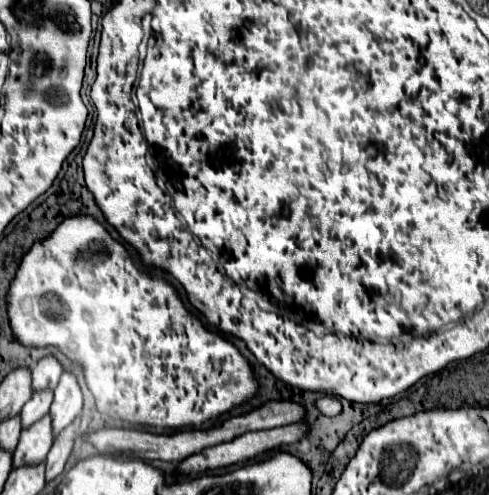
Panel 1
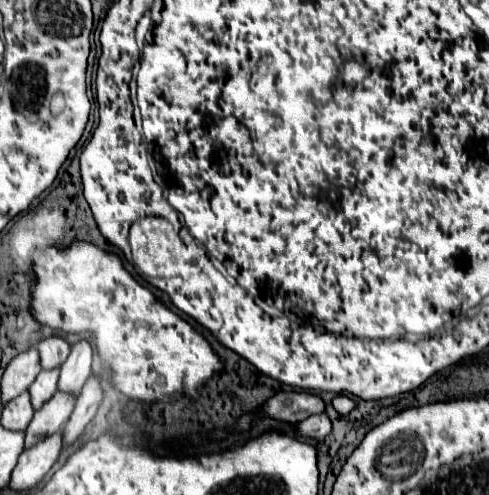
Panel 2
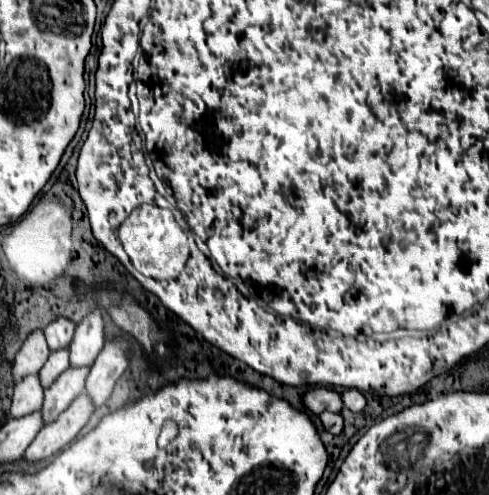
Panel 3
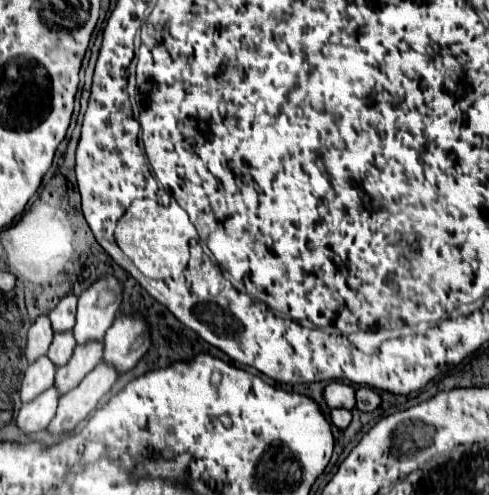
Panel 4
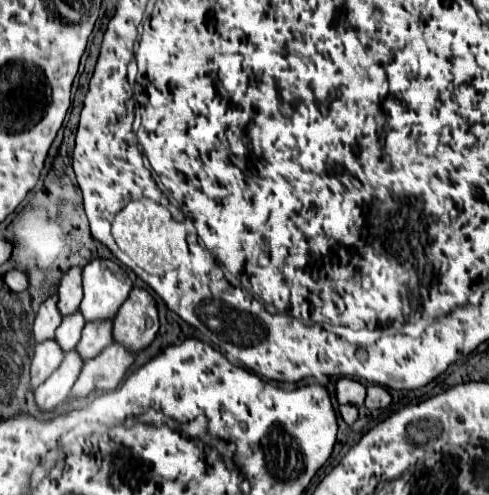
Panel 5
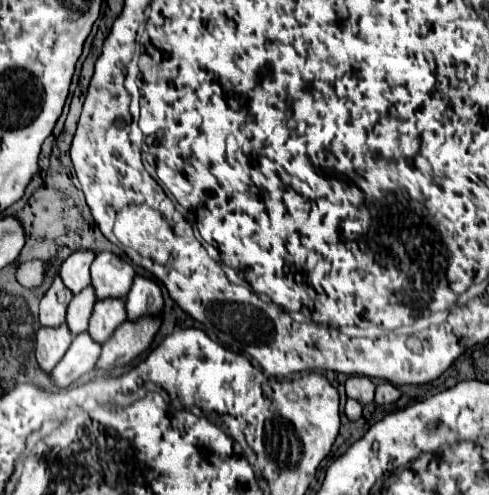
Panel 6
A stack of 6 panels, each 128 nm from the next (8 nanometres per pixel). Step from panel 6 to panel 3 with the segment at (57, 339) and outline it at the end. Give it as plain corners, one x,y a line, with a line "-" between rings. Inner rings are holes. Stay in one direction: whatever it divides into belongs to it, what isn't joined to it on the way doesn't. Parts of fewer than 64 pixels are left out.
30,374
16,382
14,386
14,398
12,398
12,416
24,416
28,412
40,410
44,402
44,388
40,384
38,374

